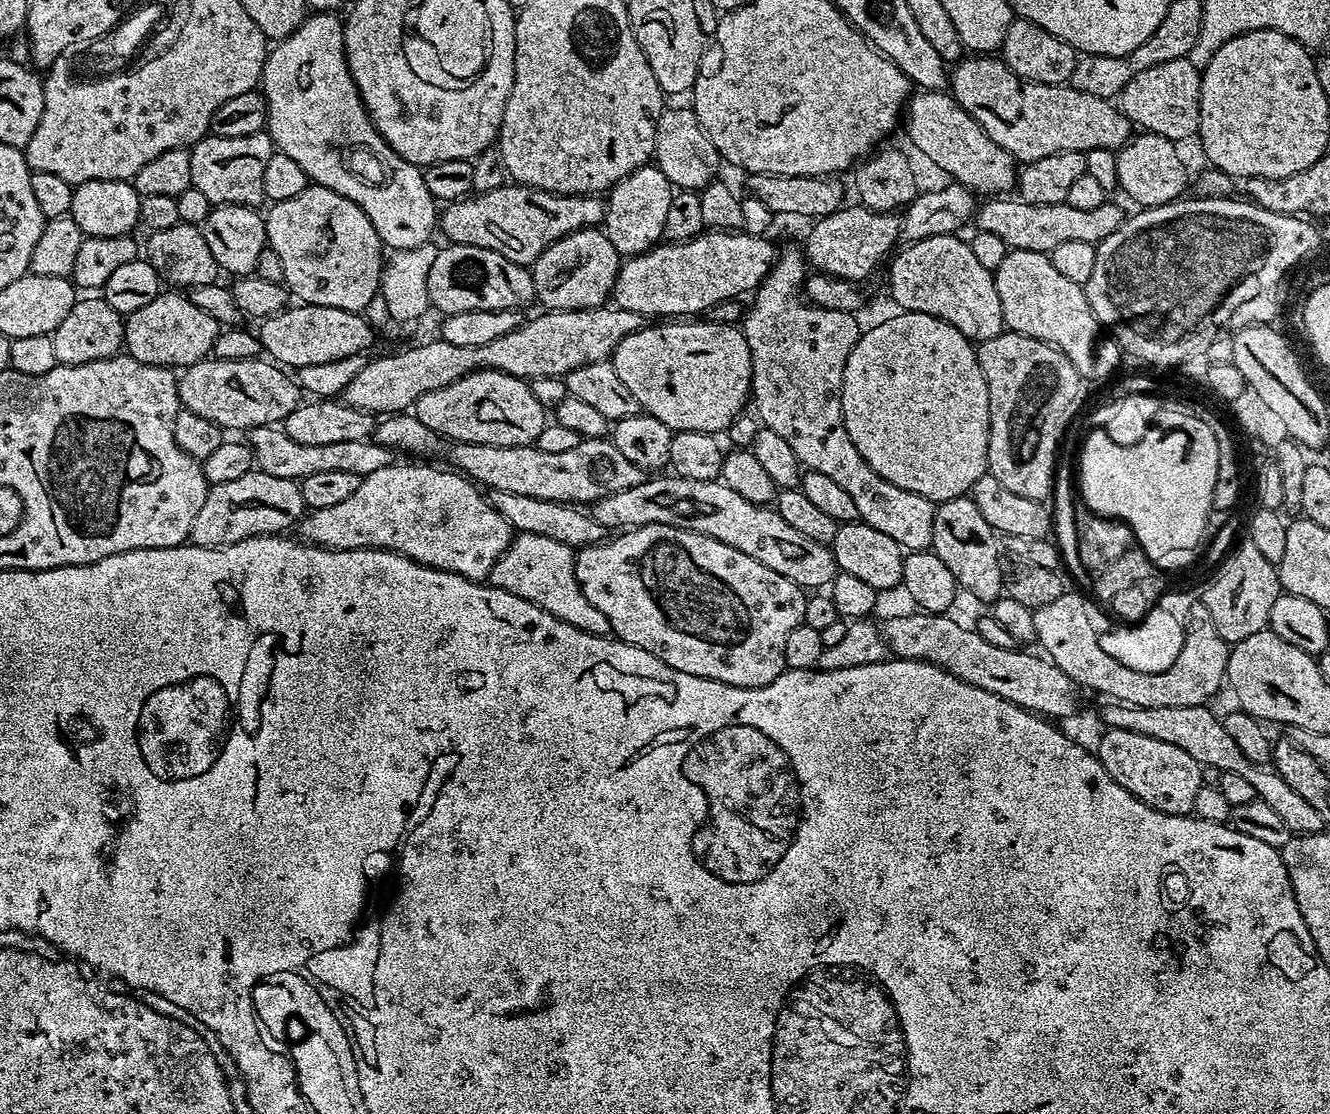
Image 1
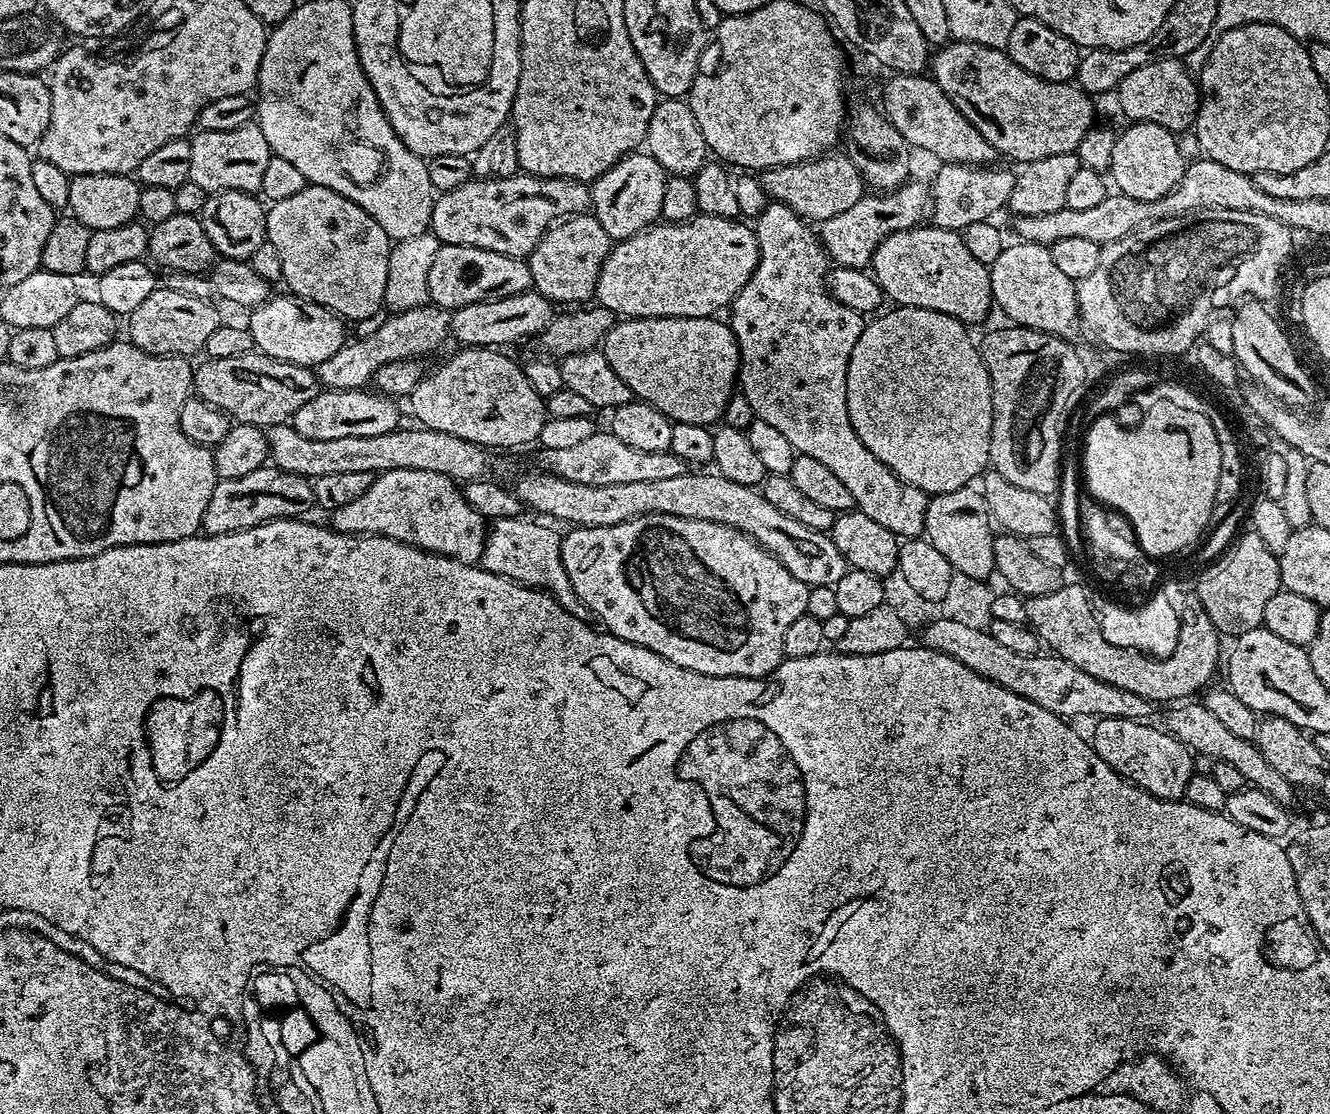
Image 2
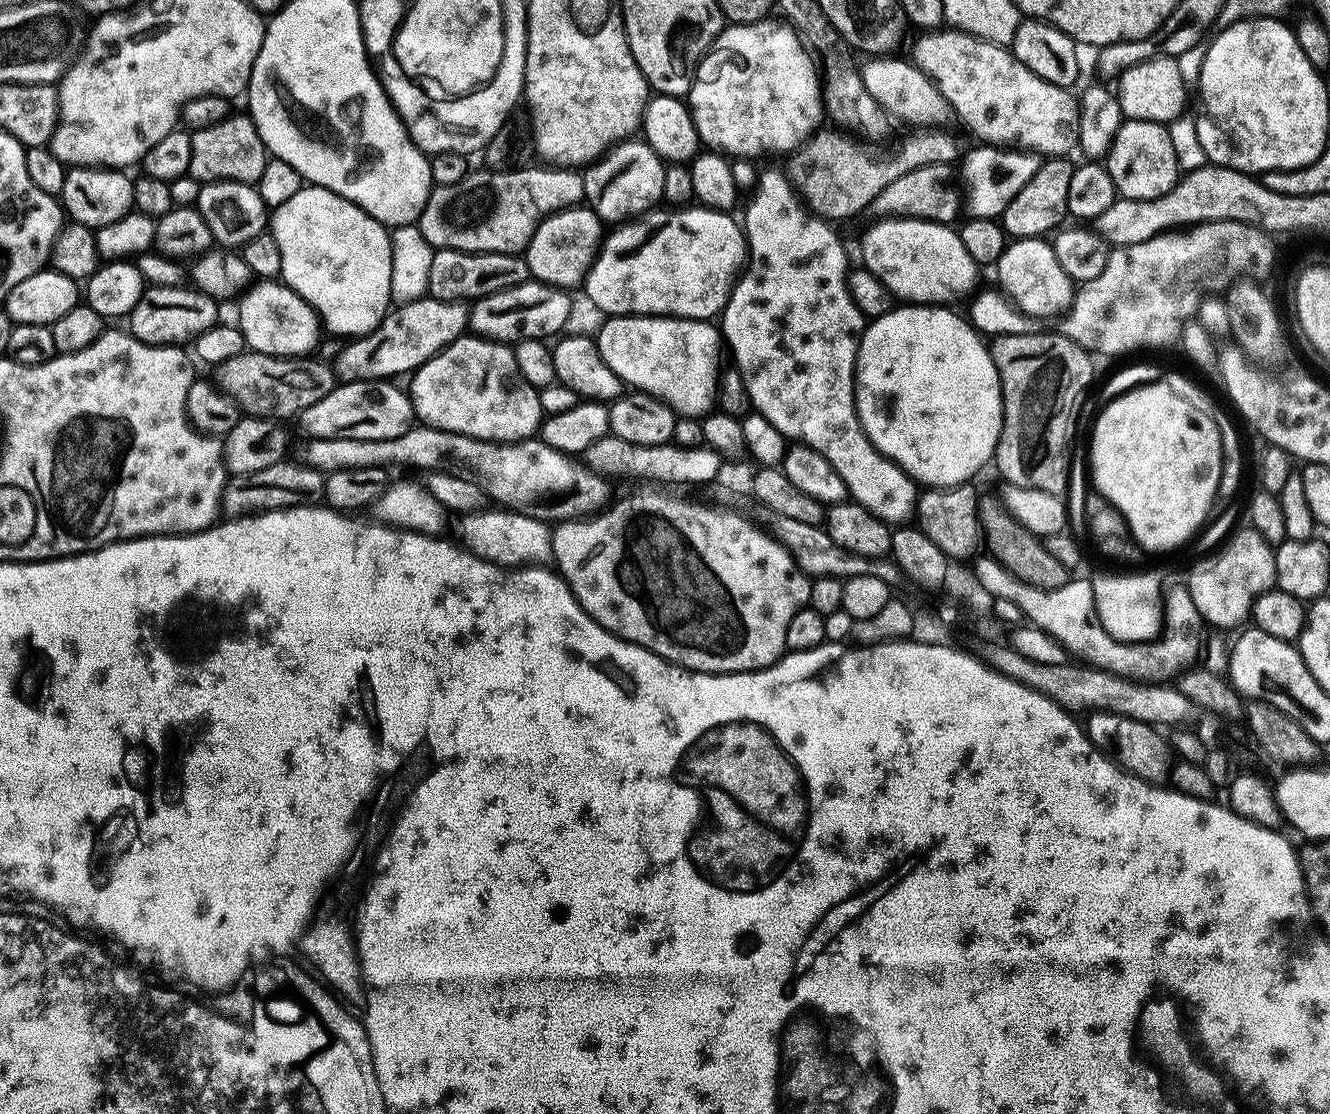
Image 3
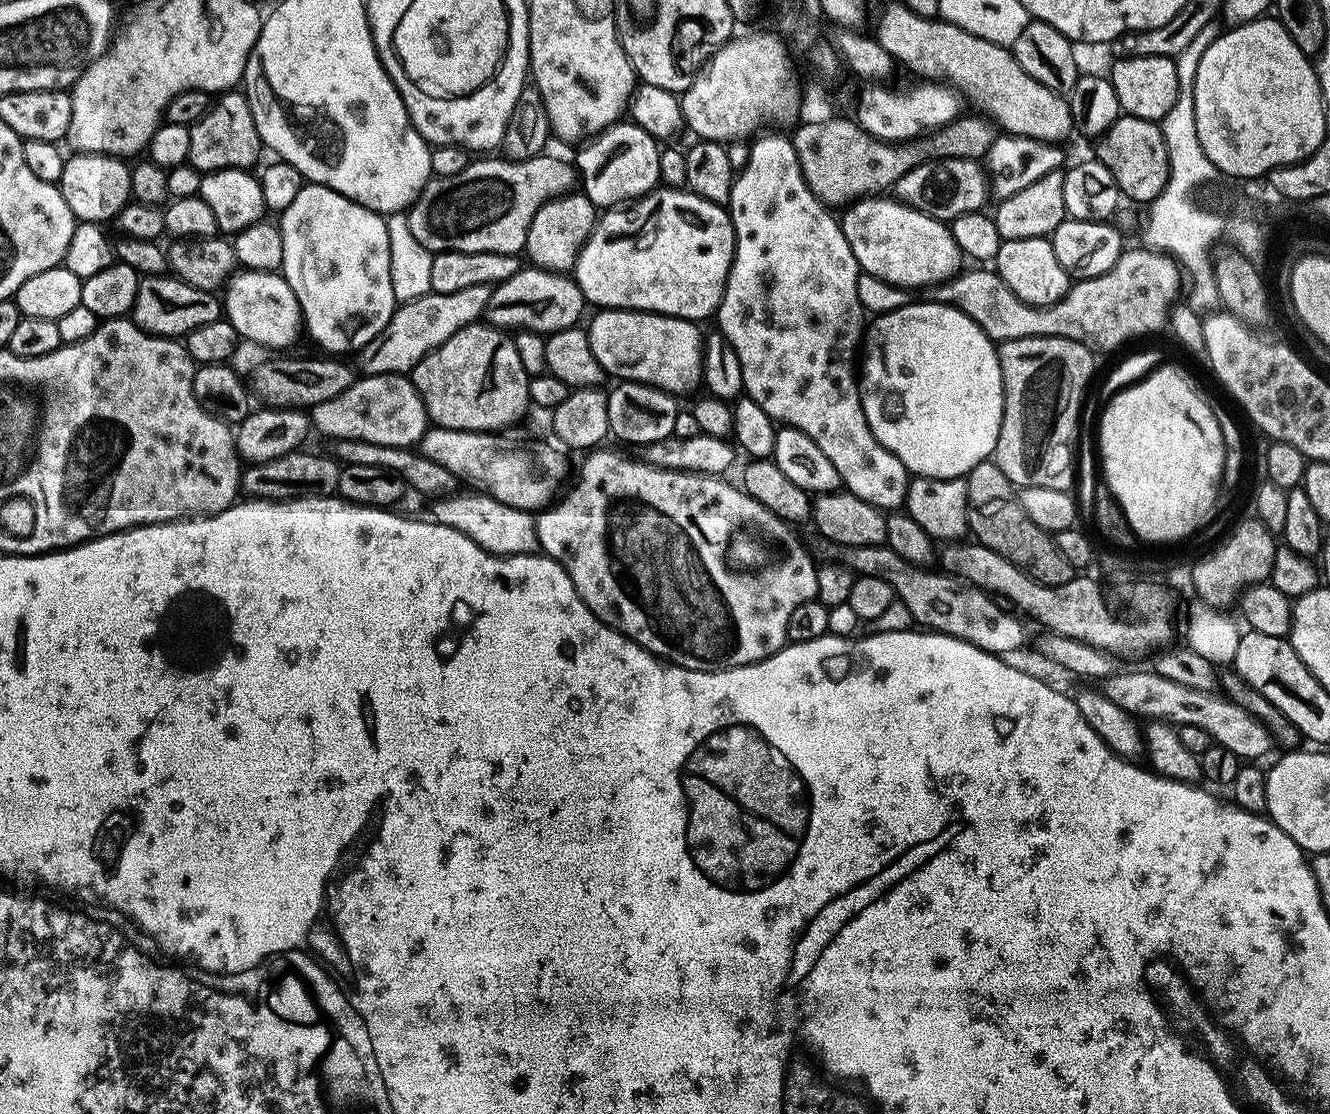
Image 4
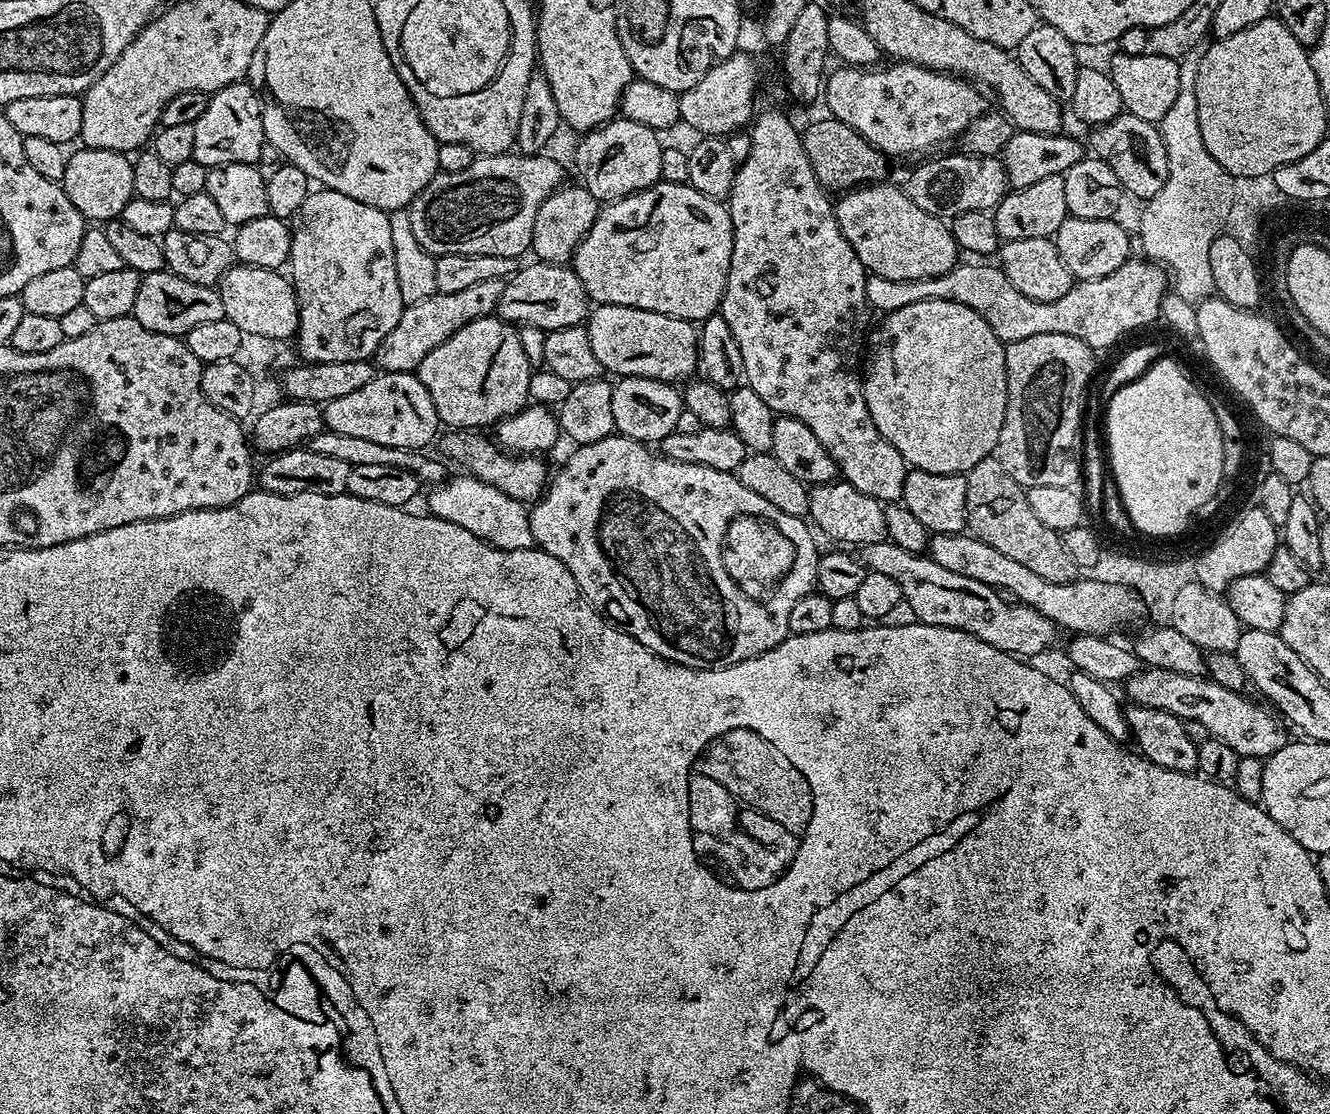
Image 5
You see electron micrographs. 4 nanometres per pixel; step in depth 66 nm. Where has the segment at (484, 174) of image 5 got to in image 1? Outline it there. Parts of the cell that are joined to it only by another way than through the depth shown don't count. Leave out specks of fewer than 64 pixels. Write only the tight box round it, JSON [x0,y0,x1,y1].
[438,182,605,266]

